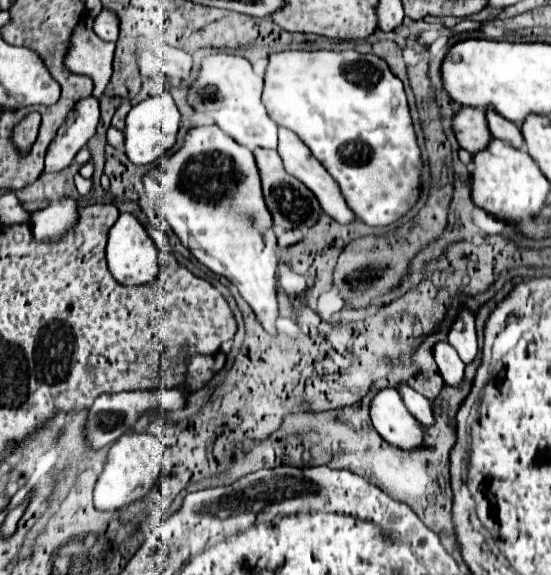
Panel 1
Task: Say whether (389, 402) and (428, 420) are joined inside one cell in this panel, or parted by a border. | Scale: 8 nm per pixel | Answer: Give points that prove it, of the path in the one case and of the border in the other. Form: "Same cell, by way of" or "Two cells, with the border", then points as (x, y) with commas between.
Two cells, with the border (396, 389), (399, 391), (400, 397), (403, 398), (404, 405), (411, 412), (412, 417), (415, 417), (424, 427)

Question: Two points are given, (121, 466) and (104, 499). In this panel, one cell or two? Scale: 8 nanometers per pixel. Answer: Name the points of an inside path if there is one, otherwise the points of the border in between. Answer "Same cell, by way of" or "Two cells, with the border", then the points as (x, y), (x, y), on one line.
Same cell, by way of (117, 483)

